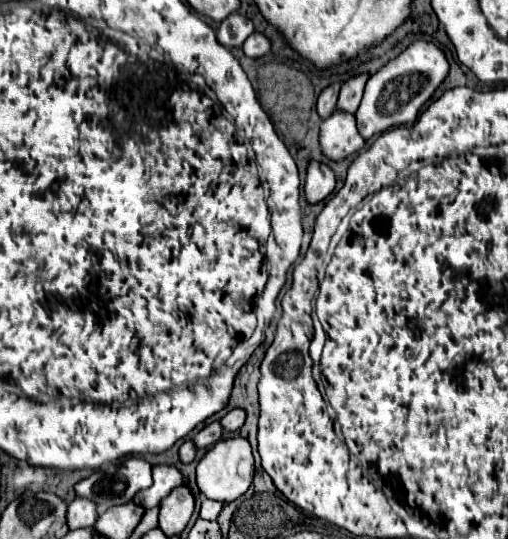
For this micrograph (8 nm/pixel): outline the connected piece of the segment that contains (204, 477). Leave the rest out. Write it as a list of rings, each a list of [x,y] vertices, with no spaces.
[[[231,437],[215,443],[205,457],[199,461],[195,469],[195,481],[199,487],[199,493],[207,499],[215,499],[219,503],[231,503],[237,497],[241,497],[253,481],[255,465],[253,465],[253,455],[251,455],[251,445],[243,437]]]

